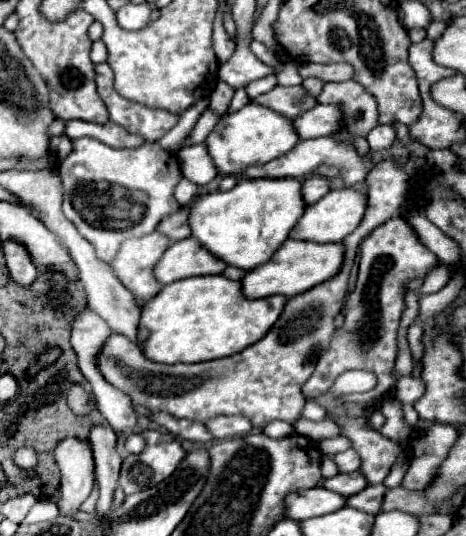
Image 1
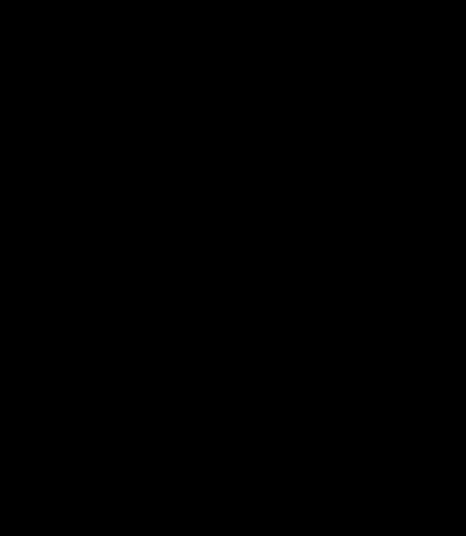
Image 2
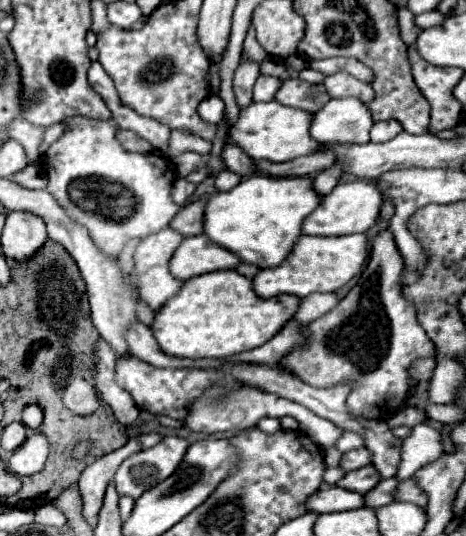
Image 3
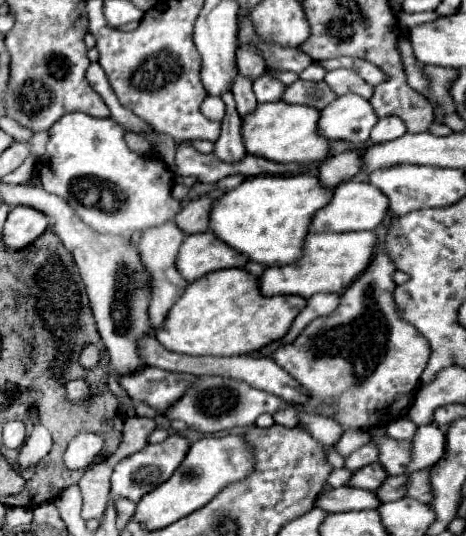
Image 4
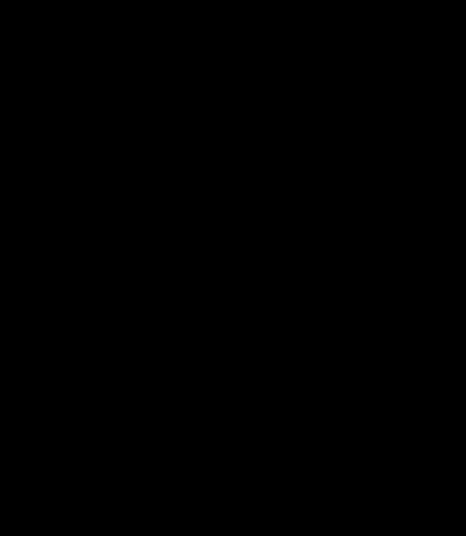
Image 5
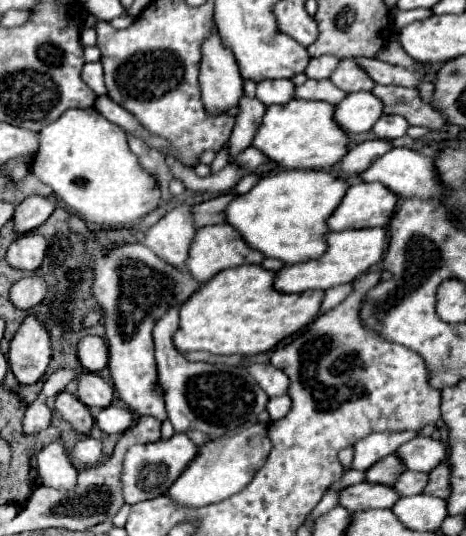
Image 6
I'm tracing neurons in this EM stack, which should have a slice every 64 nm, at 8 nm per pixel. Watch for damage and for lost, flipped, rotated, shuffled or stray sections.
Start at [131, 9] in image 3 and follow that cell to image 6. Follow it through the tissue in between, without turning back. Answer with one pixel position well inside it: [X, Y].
[105, 5]

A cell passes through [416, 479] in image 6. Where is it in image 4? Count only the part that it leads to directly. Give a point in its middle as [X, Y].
[394, 488]

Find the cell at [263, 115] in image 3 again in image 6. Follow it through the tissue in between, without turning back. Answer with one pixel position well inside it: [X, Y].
[302, 134]

